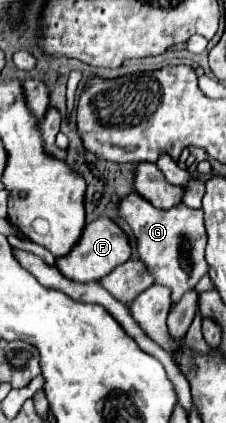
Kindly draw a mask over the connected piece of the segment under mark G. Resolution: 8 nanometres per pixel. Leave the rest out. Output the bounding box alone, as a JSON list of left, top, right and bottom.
[121,194,209,302]

